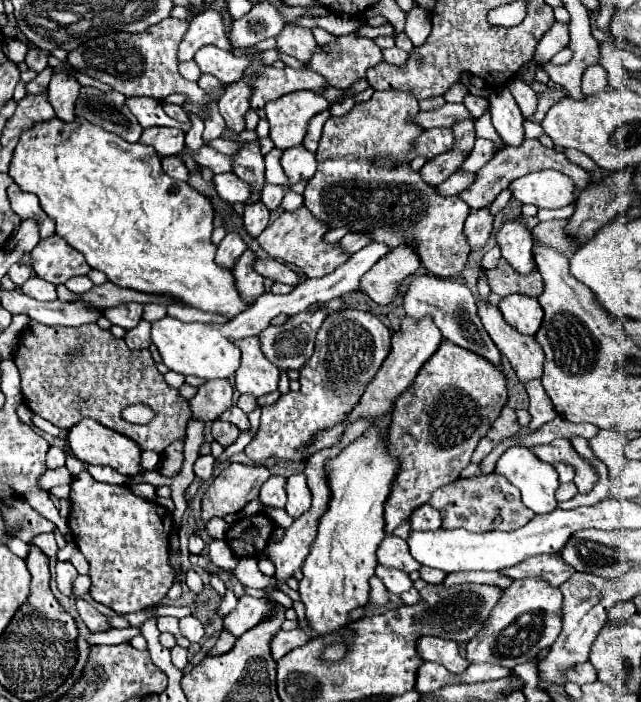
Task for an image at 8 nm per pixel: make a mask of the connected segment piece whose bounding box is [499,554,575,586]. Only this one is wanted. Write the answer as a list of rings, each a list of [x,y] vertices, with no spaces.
[[[537,554],[531,558],[525,558],[523,562],[503,568],[499,570],[501,576],[507,576],[511,580],[517,578],[525,578],[525,576],[543,576],[545,580],[549,580],[551,586],[561,586],[563,582],[567,582],[567,578],[573,574],[575,570],[569,568],[563,558],[553,556],[553,554]]]

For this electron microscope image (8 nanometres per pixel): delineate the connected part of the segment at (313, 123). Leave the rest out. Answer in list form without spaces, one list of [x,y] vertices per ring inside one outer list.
[[[325,110],[325,112],[319,112],[315,114],[311,120],[309,120],[309,126],[307,126],[307,134],[305,134],[305,140],[303,140],[303,146],[311,152],[317,150],[317,144],[319,144],[319,138],[321,138],[321,130],[323,130],[323,124],[325,120],[331,118],[331,112]]]

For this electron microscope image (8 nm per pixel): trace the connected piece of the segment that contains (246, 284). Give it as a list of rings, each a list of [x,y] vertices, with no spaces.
[[[245,250],[245,254],[237,260],[237,264],[235,264],[235,268],[233,268],[235,286],[237,286],[239,294],[241,294],[241,298],[243,298],[245,302],[249,302],[249,304],[253,304],[253,302],[265,292],[265,288],[263,288],[265,278],[259,276],[259,274],[253,270],[253,260],[255,260],[253,252],[251,252],[251,250]]]

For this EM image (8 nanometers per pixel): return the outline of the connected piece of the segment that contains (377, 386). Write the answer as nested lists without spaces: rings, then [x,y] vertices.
[[[405,316],[403,322],[401,322],[401,328],[399,328],[399,330],[393,334],[393,338],[391,338],[391,352],[389,352],[387,360],[383,362],[383,366],[381,366],[381,370],[377,372],[377,376],[373,378],[373,382],[367,386],[367,390],[365,390],[361,402],[359,402],[359,404],[355,406],[355,410],[347,416],[345,422],[341,422],[339,426],[333,426],[331,430],[323,430],[323,434],[317,434],[317,438],[315,438],[315,442],[313,442],[313,446],[311,446],[309,452],[315,454],[315,452],[321,450],[321,448],[333,446],[333,444],[341,438],[341,434],[343,434],[343,430],[347,428],[347,424],[351,424],[353,420],[365,418],[365,416],[375,418],[375,416],[383,416],[385,412],[389,412],[393,400],[395,400],[409,384],[413,384],[413,378],[417,376],[419,368],[435,354],[435,350],[439,348],[441,340],[443,340],[443,338],[441,338],[441,334],[439,334],[439,328],[435,326],[435,322],[431,322],[431,318],[413,320],[413,318],[407,318],[407,316]]]

